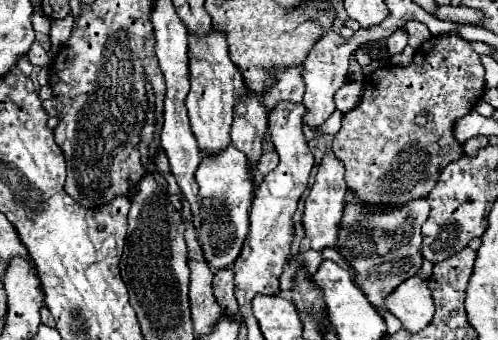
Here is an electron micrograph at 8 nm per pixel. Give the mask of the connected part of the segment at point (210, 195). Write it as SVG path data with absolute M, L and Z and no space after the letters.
M232 144L222 152L222 156L202 156L200 166L196 170L196 184L200 196L200 212L202 226L198 228L198 242L204 250L204 258L212 270L230 268L240 254L240 248L248 234L248 212L254 198L256 180L252 176L250 162L244 152L238 152Z

